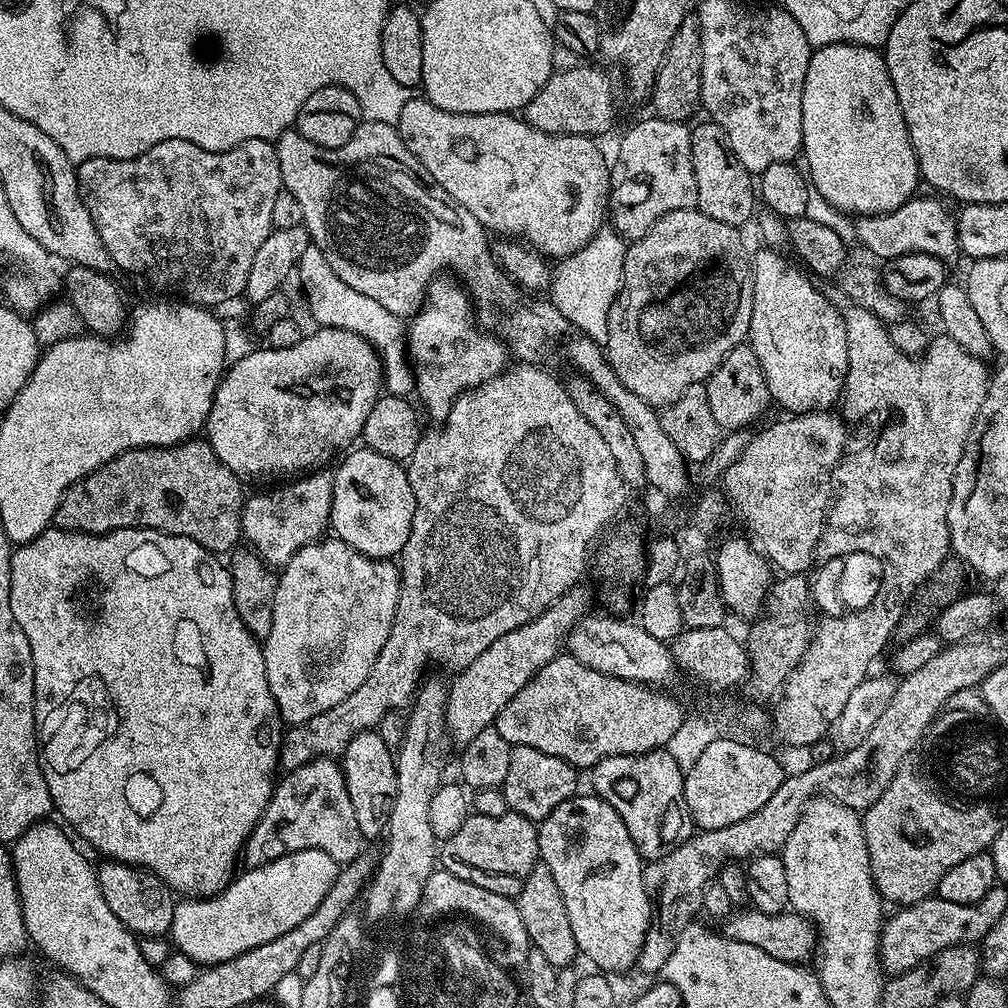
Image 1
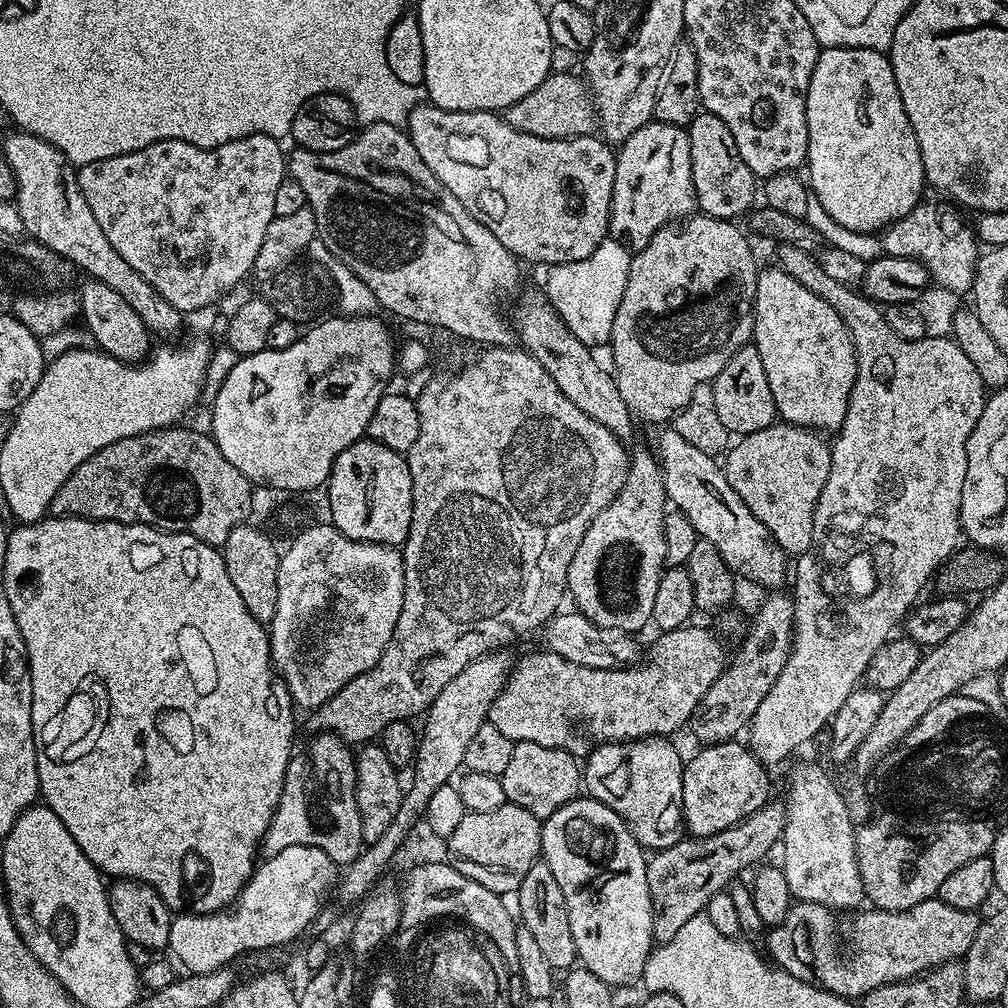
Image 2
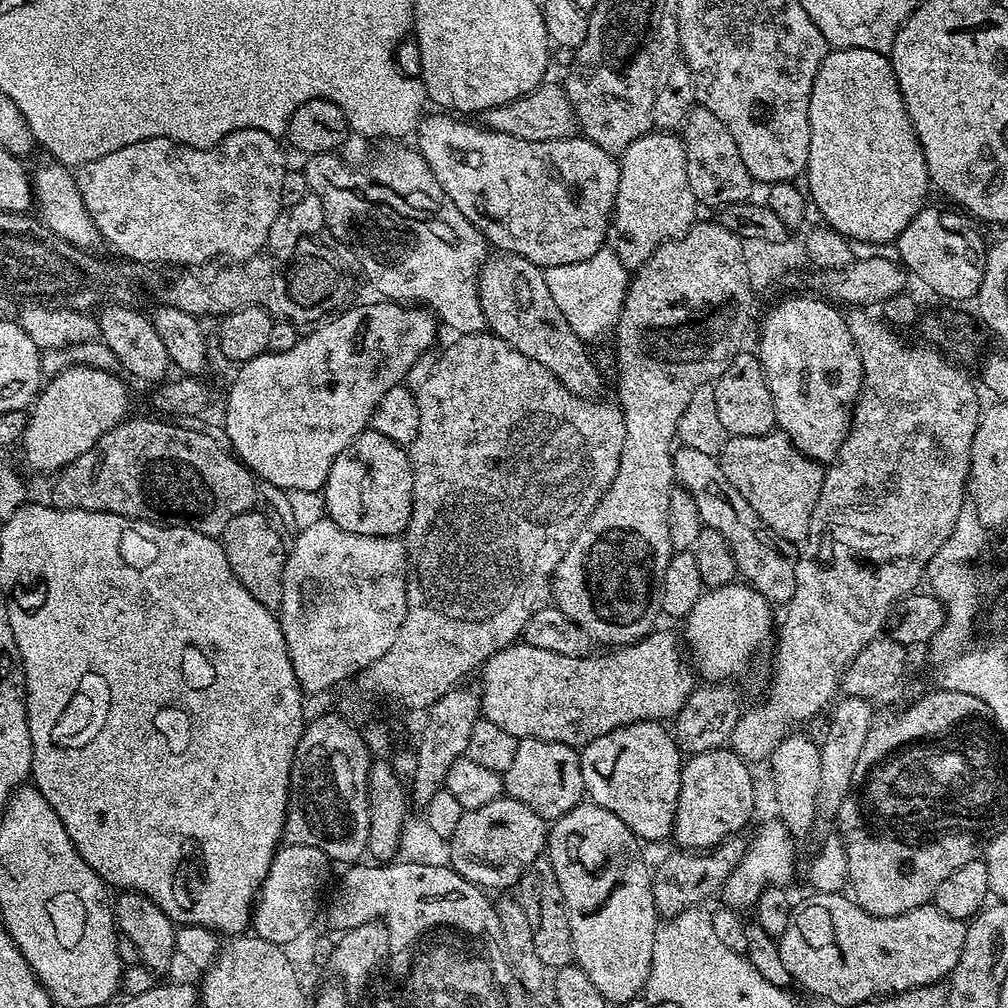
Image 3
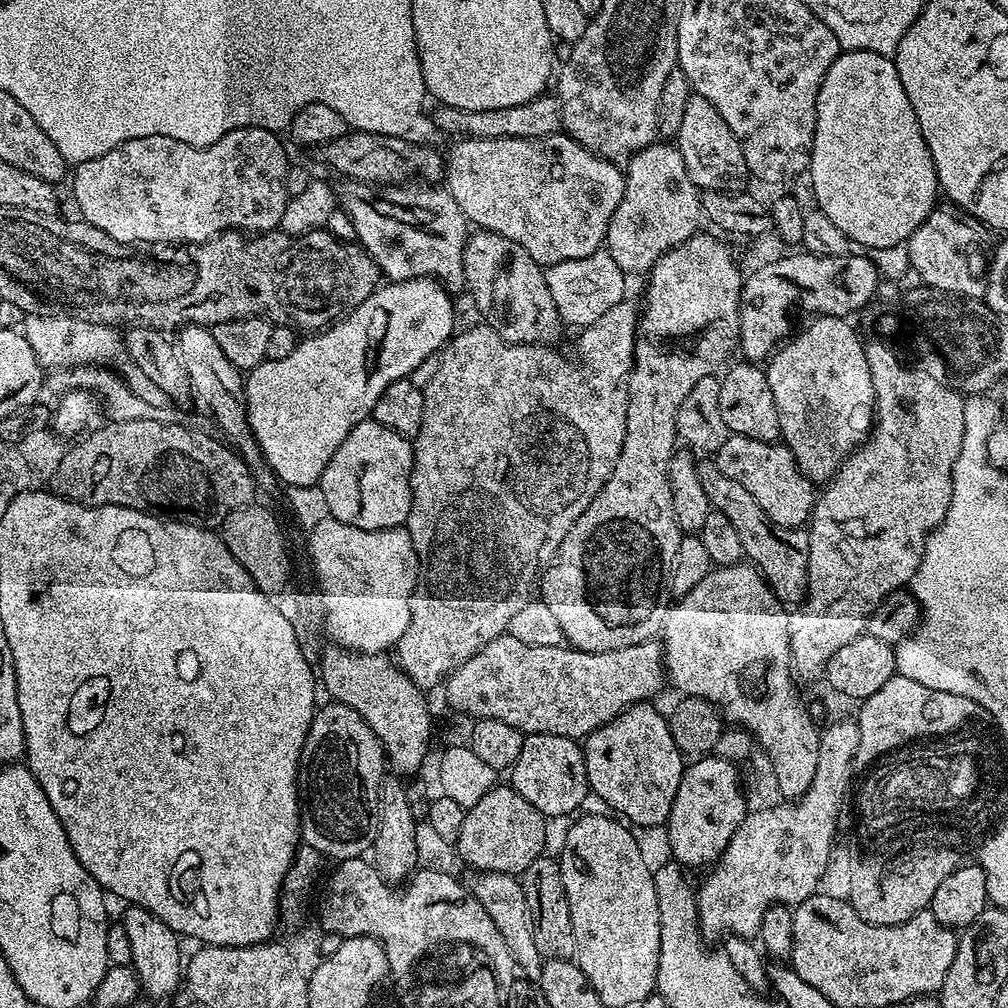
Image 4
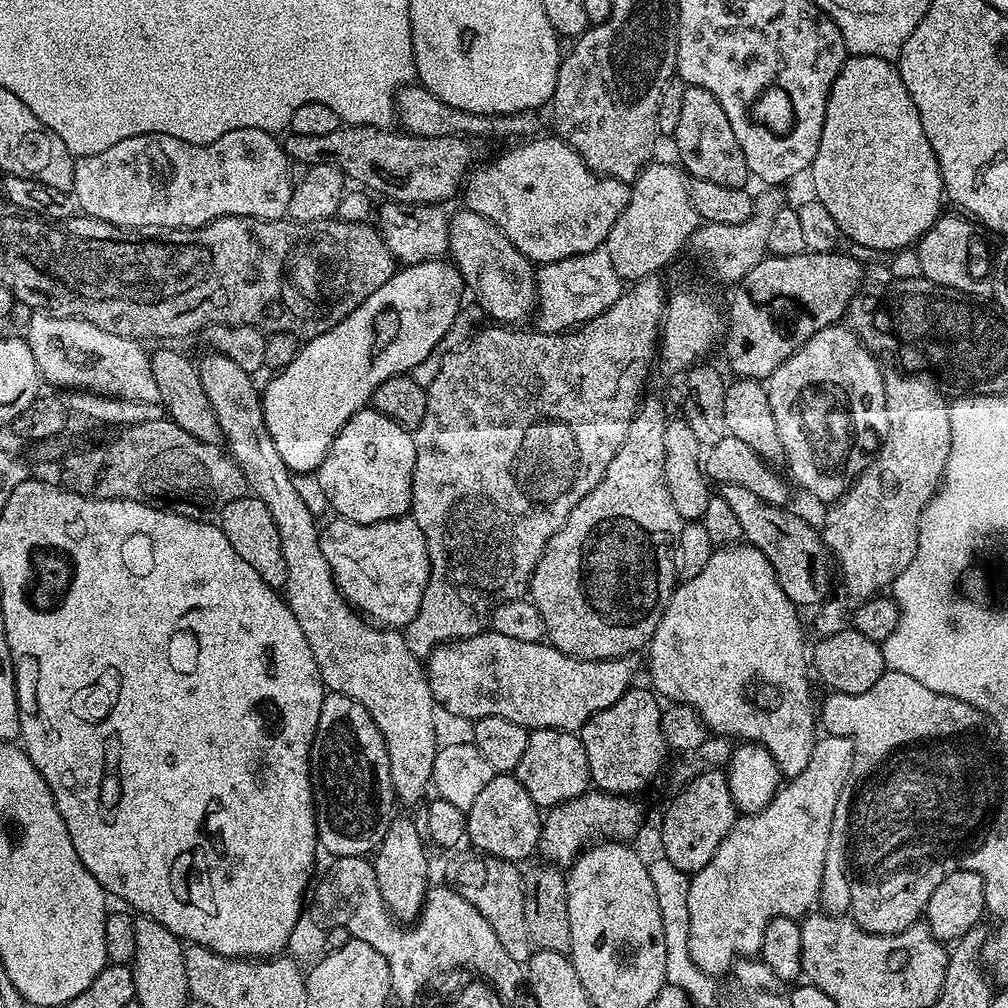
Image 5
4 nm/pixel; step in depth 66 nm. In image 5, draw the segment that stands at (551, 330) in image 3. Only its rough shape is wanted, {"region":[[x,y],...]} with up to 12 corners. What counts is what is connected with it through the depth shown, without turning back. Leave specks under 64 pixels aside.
{"region":[[451,213],[447,255],[500,326],[537,311],[537,269],[482,214]]}

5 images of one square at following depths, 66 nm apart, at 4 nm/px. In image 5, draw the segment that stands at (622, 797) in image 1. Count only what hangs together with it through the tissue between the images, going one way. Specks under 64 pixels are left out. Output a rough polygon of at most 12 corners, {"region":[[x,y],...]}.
{"region":[[629,688],[578,733],[590,781],[635,797],[670,756],[655,691]]}

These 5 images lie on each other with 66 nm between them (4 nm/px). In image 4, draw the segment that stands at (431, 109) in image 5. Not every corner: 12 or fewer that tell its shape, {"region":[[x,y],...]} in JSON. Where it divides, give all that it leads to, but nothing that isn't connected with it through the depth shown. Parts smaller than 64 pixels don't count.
{"region":[[560,101],[502,110],[440,106],[438,131],[465,140],[541,140],[562,128]]}

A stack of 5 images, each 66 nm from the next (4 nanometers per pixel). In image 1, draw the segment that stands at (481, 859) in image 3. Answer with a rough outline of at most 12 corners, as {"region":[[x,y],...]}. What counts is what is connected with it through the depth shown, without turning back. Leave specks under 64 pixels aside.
{"region":[[469,815],[443,871],[517,897],[540,860],[537,825]]}

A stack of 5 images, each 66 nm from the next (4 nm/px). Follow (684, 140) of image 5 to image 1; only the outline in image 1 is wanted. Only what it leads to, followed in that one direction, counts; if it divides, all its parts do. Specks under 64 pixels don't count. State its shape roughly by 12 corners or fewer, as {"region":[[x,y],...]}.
{"region":[[715,122],[691,129],[696,207],[741,226],[754,176]]}

